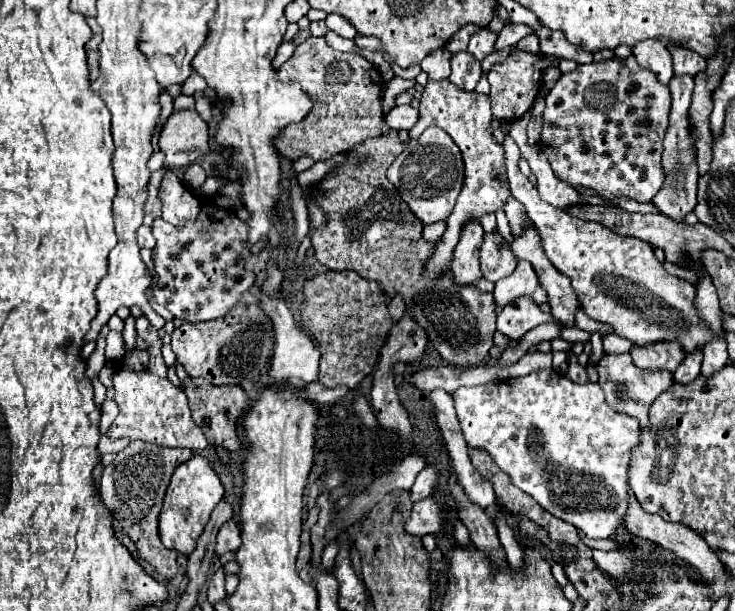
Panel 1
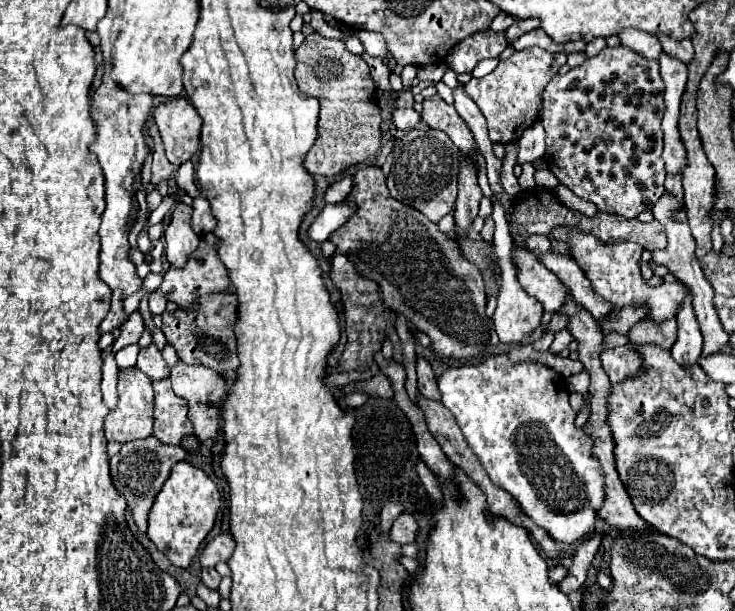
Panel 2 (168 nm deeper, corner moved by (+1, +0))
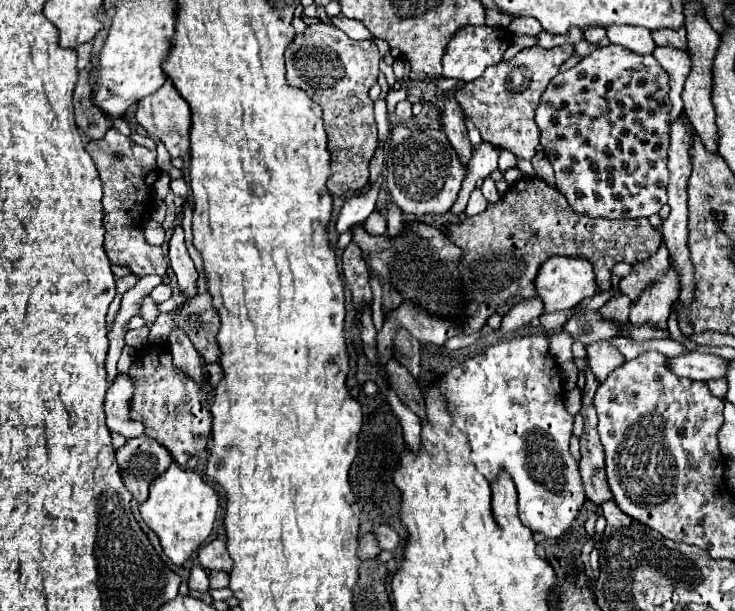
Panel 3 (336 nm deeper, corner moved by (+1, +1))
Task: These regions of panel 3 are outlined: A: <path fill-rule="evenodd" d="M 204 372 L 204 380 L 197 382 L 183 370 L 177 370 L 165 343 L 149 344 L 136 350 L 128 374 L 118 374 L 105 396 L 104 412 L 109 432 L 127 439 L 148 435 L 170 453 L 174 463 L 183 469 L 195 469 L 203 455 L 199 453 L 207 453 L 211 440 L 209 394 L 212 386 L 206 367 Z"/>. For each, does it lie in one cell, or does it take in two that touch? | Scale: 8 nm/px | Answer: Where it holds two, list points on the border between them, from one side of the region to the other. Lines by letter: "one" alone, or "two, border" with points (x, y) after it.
A: two, border (128, 374), (133, 385), (131, 402), (129, 404), (129, 417), (142, 424), (144, 433)

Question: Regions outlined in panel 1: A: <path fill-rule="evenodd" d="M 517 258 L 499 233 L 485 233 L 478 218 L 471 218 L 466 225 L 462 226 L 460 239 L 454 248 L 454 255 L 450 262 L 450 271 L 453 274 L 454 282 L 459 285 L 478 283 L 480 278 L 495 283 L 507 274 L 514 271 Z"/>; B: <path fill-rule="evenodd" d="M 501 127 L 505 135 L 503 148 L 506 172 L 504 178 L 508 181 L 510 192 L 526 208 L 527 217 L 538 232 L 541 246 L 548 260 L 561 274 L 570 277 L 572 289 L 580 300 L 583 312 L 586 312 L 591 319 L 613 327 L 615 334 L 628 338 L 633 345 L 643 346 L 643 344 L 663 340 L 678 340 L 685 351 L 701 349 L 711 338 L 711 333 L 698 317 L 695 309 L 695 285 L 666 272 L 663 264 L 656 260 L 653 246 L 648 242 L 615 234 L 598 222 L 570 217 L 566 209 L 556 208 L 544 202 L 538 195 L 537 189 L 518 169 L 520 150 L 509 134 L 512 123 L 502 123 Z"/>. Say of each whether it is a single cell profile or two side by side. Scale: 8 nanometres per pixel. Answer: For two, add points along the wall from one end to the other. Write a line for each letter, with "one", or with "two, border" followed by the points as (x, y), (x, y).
A: two, border (486, 234), (478, 249), (478, 261), (483, 276)
B: one

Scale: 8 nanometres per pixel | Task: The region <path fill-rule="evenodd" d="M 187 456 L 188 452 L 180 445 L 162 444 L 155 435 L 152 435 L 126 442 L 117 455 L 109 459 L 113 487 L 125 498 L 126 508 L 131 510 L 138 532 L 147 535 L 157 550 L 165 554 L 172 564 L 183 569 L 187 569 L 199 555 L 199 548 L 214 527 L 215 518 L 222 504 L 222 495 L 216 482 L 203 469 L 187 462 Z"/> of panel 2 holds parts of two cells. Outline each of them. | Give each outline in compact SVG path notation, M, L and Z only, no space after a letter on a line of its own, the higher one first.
M152 435L126 442L121 446L117 455L109 459L113 487L125 498L126 508L131 510L132 518L140 534L147 535L149 511L153 507L157 494L163 488L163 484L169 478L171 469L178 462L186 461L187 456L188 452L180 445L162 444L155 435Z
M182 461L171 469L169 478L157 494L153 507L148 514L147 536L165 554L172 564L187 569L205 537L214 527L215 518L221 507L222 495L211 477L191 462Z

